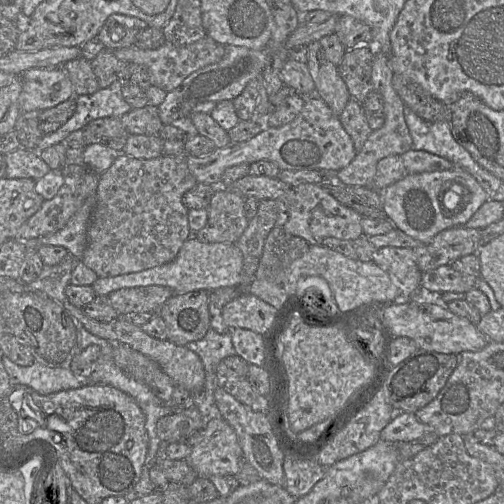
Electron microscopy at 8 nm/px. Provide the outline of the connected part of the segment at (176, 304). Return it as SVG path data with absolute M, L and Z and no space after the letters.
M209 291L174 294L159 309L167 328L167 340L185 346L201 340L210 328Z

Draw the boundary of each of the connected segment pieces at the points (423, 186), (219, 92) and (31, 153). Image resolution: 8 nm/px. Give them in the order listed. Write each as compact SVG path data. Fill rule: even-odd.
M459 167L411 174L379 192L382 195L382 208L388 219L396 228L419 240L422 244L429 243L445 229L463 226L489 199L479 182ZM453 184L463 186L461 195L449 190L449 185Z
M225 45L224 56L219 62L191 73L177 88L166 94L165 100L158 106L162 123L170 125L174 120L190 117L195 106L199 103L233 101L252 79L263 74L267 63L268 45L262 50Z
M19 147L4 155L6 178L30 178L35 181L45 176L51 169L35 150Z

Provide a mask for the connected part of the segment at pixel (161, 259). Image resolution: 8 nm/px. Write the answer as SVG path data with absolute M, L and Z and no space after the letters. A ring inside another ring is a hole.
M123 152L117 153L111 166L99 176L99 183L95 194L95 206L87 230L87 245L81 261L85 266L93 270L98 277L114 277L122 274L140 272L174 260L184 242L193 235L188 224L188 209L183 205L182 198L197 183L197 180L187 166L185 157L162 155L153 159L137 159Z

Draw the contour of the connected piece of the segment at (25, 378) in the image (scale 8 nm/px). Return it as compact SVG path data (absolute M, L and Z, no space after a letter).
M4 354L2 362L11 385L28 386L41 395L98 384L90 383L90 376L77 376L66 367L47 366L38 362L30 366L19 366Z

